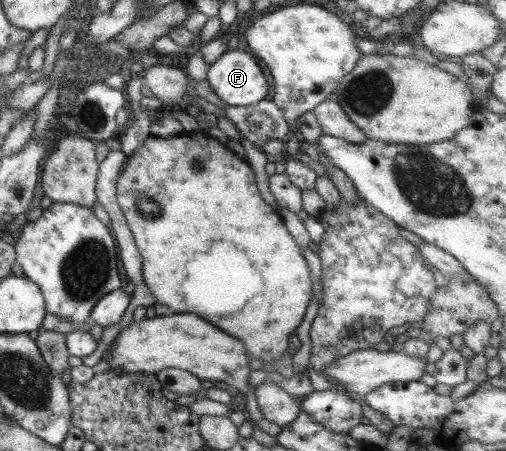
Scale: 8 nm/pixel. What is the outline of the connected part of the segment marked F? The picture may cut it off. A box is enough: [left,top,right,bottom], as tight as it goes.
[206,49,270,107]

